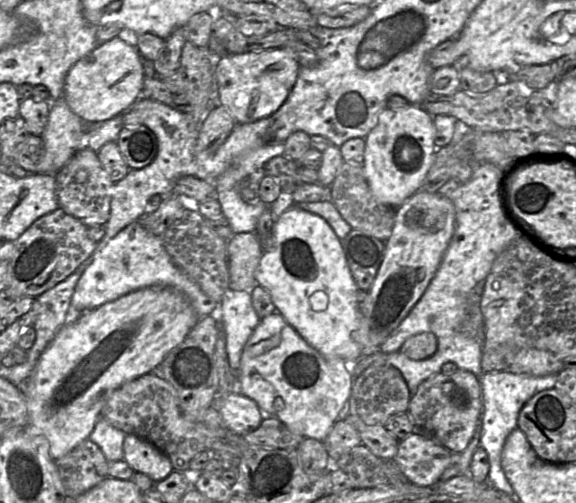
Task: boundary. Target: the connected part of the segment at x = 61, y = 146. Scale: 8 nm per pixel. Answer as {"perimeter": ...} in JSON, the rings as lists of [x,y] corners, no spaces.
{"perimeter":[[[65,99],[51,102],[48,123],[40,135],[44,141],[44,156],[39,163],[36,174],[56,174],[81,149],[84,149],[84,121],[75,114]]]}

